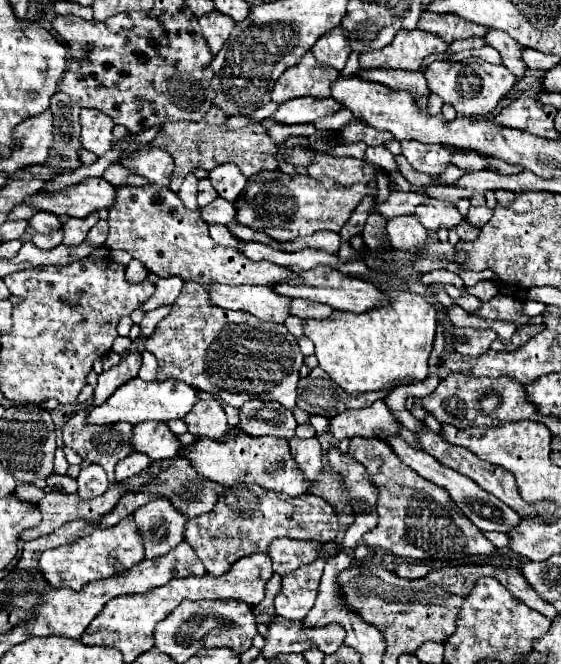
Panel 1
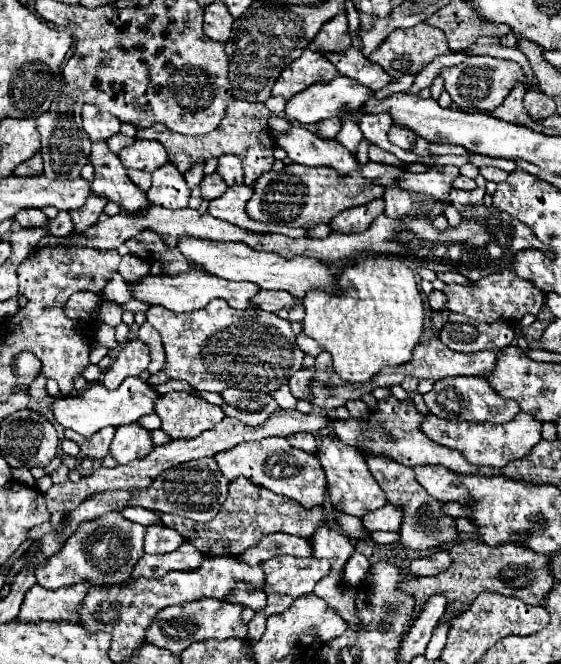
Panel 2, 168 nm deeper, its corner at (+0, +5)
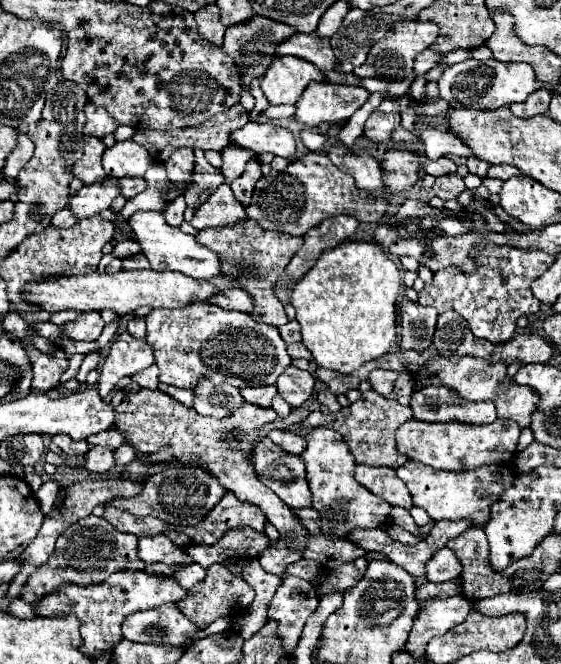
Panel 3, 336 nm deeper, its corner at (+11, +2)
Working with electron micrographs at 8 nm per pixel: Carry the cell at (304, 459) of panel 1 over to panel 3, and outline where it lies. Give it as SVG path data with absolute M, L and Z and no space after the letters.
M275 428L275 430L269 430L267 434L281 450L289 452L289 454L301 454L305 450L305 438L293 430L281 430L281 428Z

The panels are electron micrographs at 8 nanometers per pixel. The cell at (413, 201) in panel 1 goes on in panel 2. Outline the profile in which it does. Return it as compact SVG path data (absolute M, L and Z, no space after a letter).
M374 199L368 205L360 205L360 207L352 207L340 215L336 215L328 225L332 229L332 233L362 233L370 227L370 223L384 213L384 199Z

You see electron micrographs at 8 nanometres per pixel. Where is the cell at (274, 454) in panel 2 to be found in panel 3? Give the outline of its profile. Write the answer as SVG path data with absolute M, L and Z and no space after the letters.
M265 436L257 442L249 460L253 460L253 470L261 476L261 482L285 500L285 504L293 510L309 506L311 492L305 480L305 464L301 456L281 452L281 448Z

